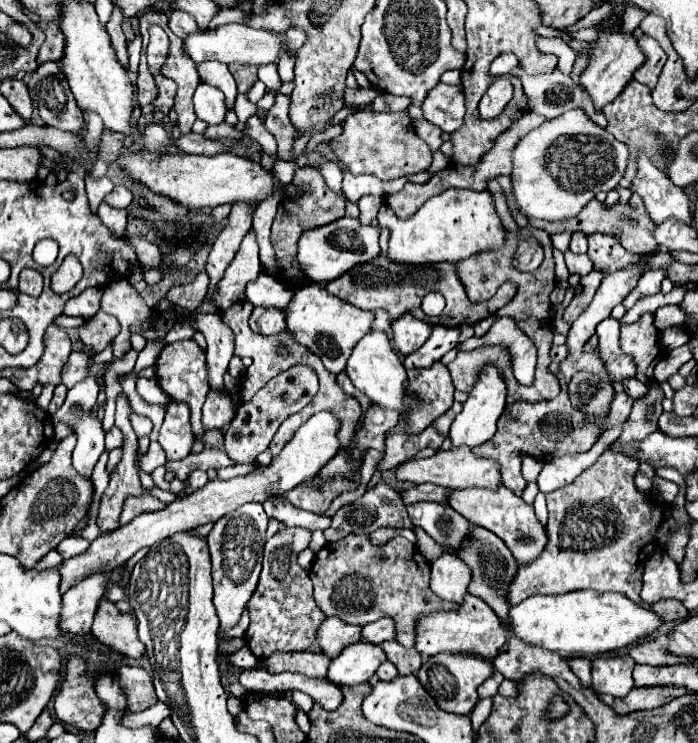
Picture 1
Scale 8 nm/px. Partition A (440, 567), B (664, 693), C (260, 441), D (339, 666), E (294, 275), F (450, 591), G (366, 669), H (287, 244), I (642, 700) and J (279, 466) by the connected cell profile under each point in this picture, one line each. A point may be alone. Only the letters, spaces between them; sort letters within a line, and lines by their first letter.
A F
B I
C
D G
E H
J

